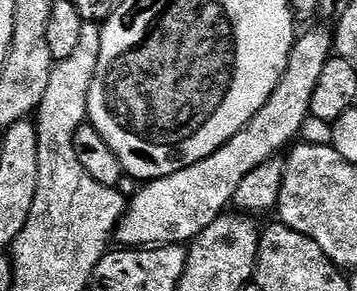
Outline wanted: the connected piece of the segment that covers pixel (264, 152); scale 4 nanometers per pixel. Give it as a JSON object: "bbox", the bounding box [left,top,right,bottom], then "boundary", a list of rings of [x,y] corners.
{"bbox":[116,29,334,247],"boundary":[[[310,29],[295,40],[288,55],[288,67],[284,67],[280,83],[276,83],[276,91],[272,91],[268,103],[264,103],[264,107],[260,107],[253,119],[240,132],[232,135],[224,147],[208,155],[208,159],[192,163],[192,167],[145,182],[139,188],[142,190],[134,198],[129,198],[116,230],[119,246],[157,247],[189,243],[200,235],[200,231],[204,231],[204,227],[227,212],[244,175],[256,171],[260,163],[277,158],[278,152],[282,148],[285,150],[301,134],[302,125],[310,116],[312,91],[324,71],[324,63],[328,63],[334,53],[334,39],[331,30],[326,29]]]}

